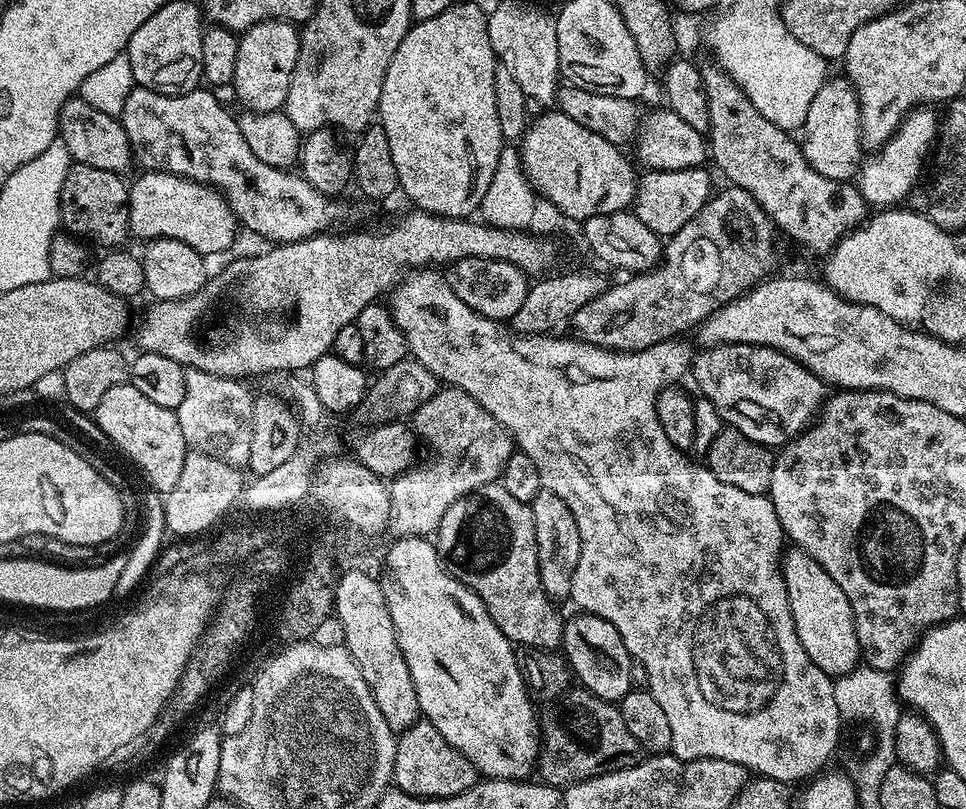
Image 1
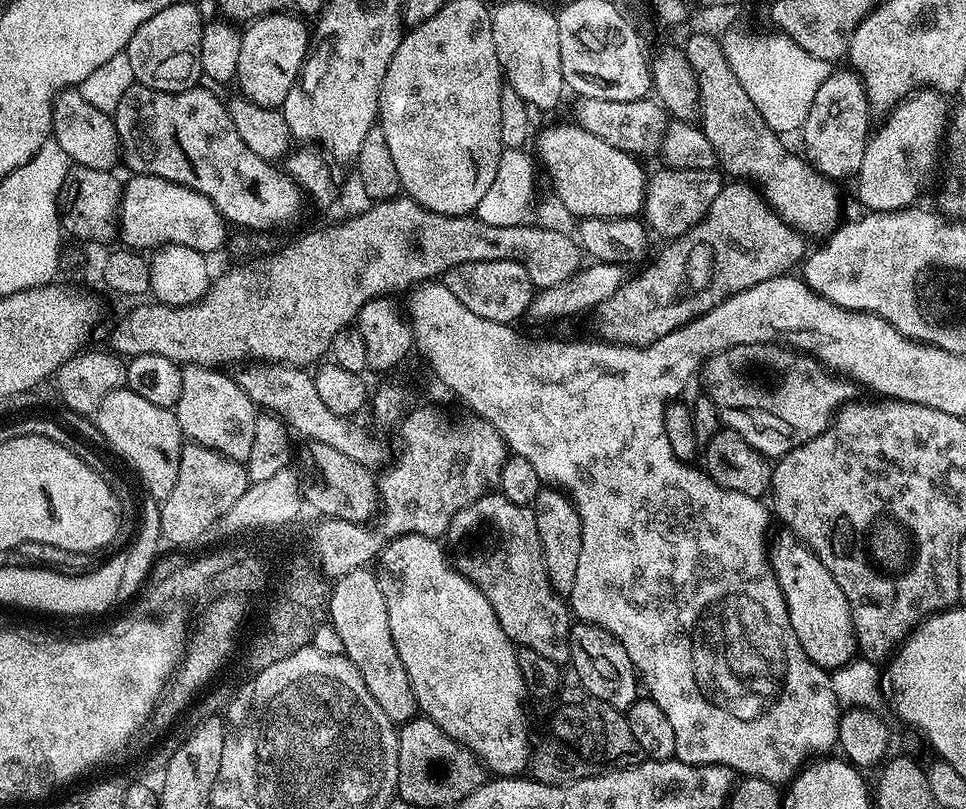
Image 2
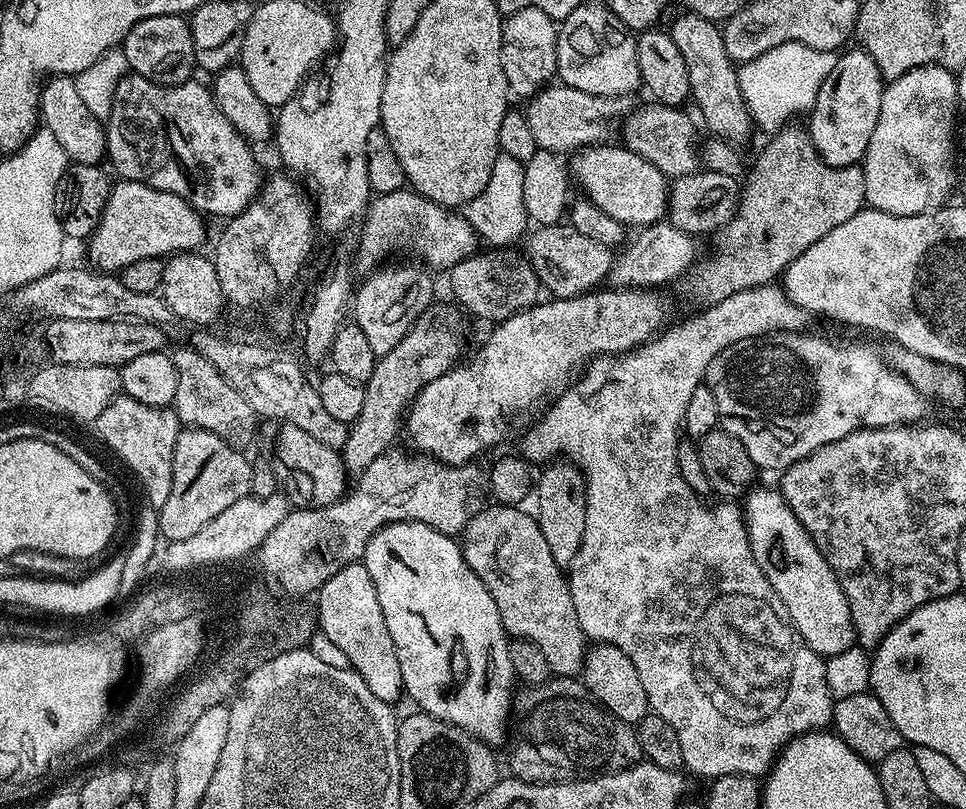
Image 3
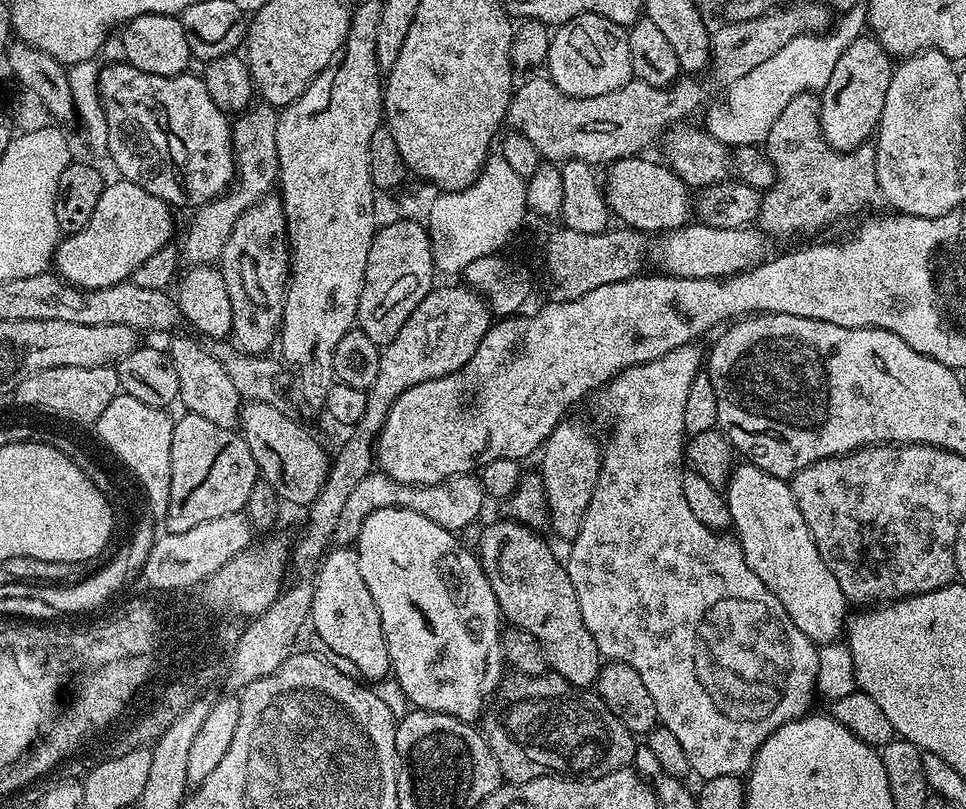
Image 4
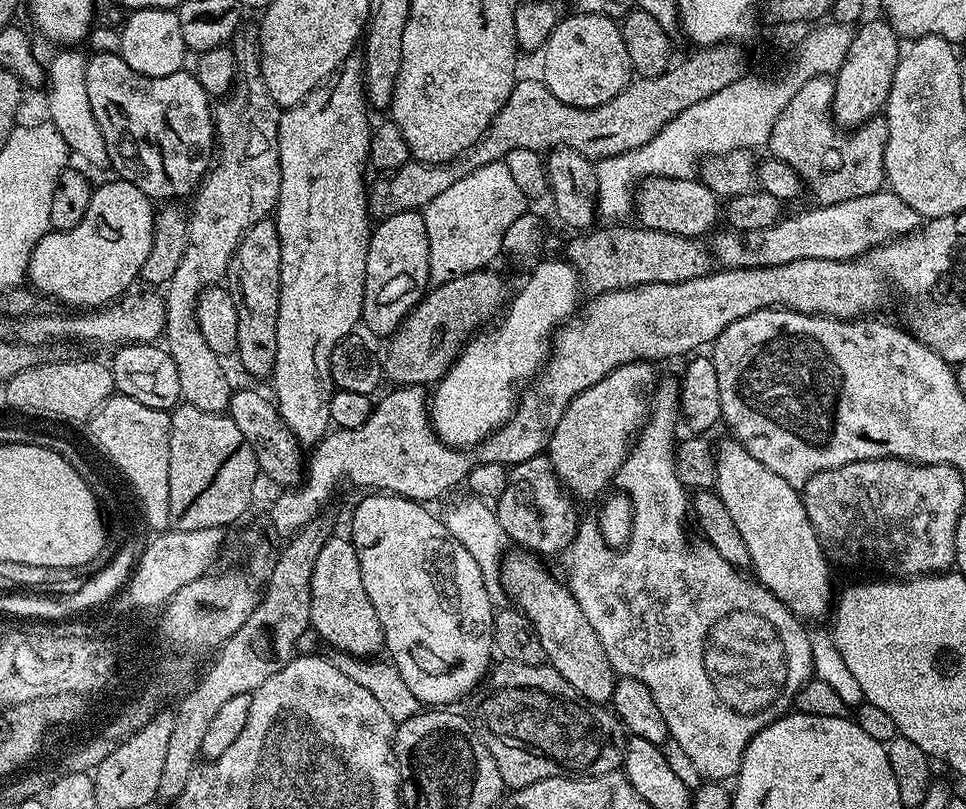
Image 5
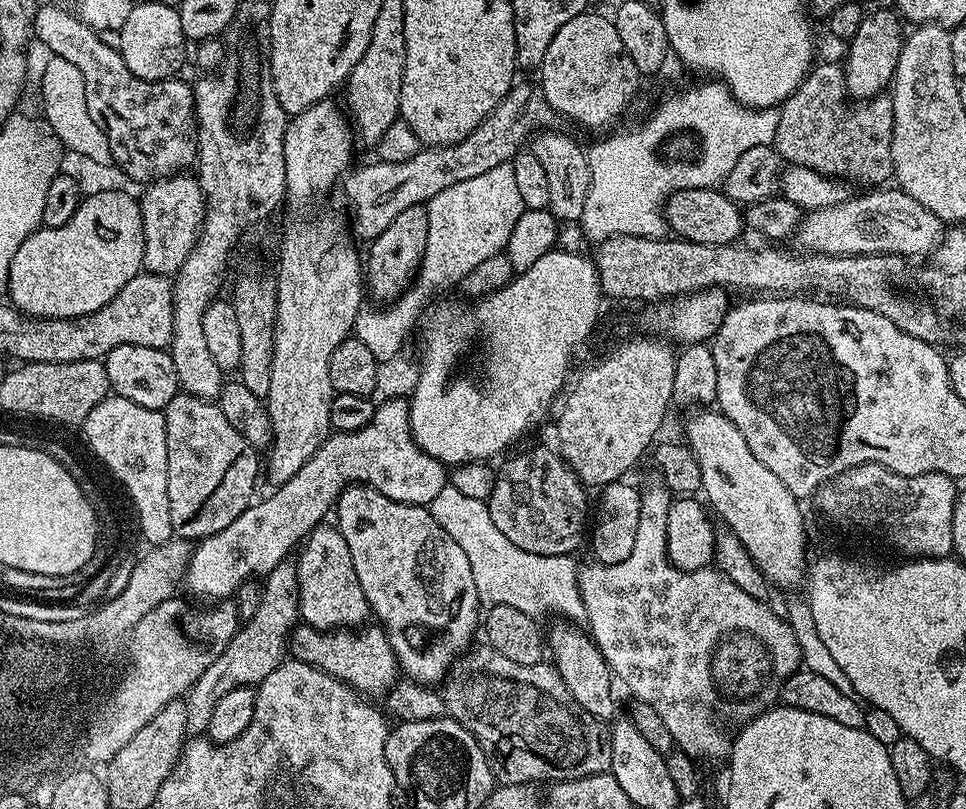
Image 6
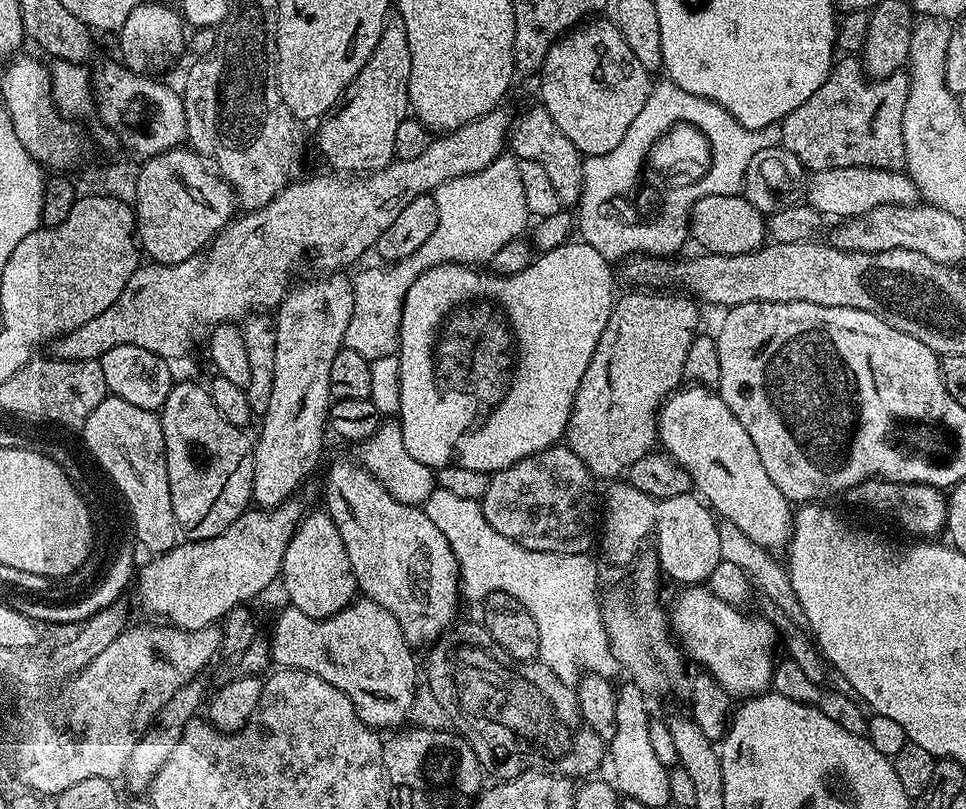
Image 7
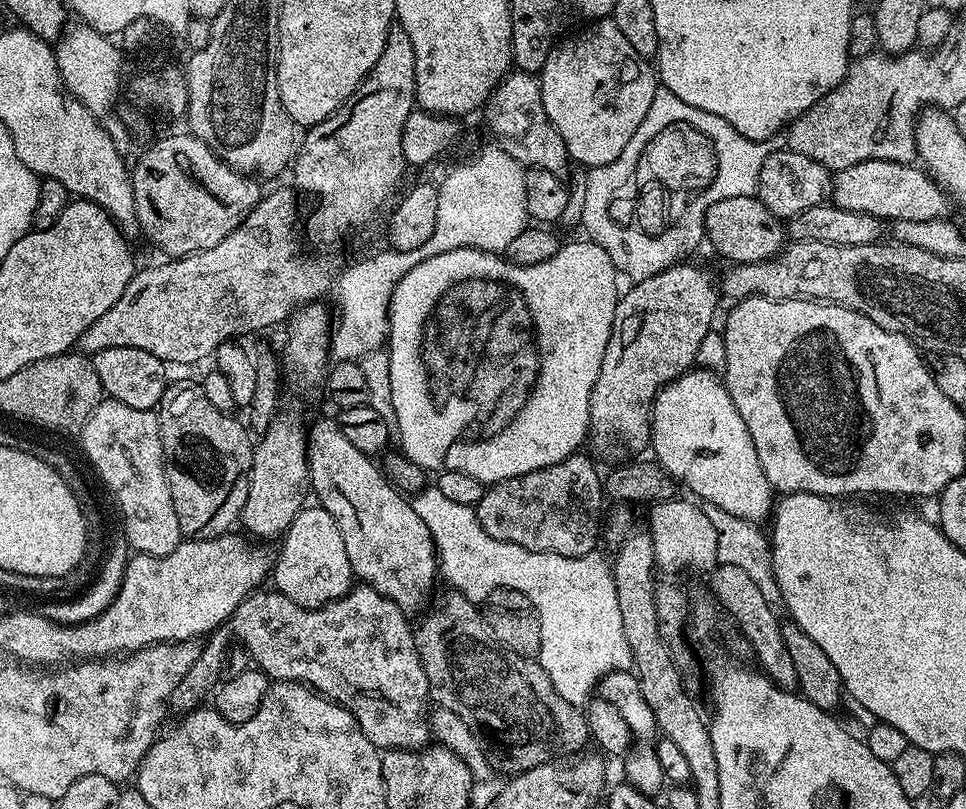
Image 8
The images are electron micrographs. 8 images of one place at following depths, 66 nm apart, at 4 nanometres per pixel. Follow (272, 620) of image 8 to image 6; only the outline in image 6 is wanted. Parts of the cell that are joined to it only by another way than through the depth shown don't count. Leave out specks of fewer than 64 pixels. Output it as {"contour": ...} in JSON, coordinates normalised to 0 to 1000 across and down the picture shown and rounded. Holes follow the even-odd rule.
{"contour":[[[311,769],[300,782],[301,815],[312,816],[337,833],[350,838],[356,845],[376,858],[378,862],[401,862],[406,849],[412,844],[416,827],[404,796],[404,789],[393,774],[381,776],[373,774],[367,779],[340,779],[322,776]]]}

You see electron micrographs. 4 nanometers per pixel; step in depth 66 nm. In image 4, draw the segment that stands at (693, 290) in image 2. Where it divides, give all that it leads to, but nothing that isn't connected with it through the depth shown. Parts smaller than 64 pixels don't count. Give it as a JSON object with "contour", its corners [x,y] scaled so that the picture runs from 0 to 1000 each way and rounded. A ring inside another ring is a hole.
{"contour":[[[831,114],[818,121],[818,127],[810,135],[810,141],[805,141],[801,156],[797,156],[797,166],[789,174],[789,187],[799,197],[803,211],[802,225],[787,244],[785,282],[796,293],[845,287],[848,282],[863,276],[869,267],[882,267],[889,257],[896,256],[903,246],[908,246],[906,177],[892,178],[879,188],[869,188],[860,183],[849,159],[849,121],[846,115]]]}

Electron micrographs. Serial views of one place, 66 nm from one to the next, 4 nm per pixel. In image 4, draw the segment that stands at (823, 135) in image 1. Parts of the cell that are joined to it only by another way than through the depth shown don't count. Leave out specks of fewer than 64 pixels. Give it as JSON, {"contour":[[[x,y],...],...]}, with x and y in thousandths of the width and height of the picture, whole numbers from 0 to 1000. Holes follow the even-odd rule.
{"contour":[[[902,42],[882,49],[871,69],[862,73],[863,87],[859,101],[848,115],[849,159],[857,179],[869,188],[879,188],[904,172],[911,153],[917,125],[917,111],[921,108],[924,70]]]}

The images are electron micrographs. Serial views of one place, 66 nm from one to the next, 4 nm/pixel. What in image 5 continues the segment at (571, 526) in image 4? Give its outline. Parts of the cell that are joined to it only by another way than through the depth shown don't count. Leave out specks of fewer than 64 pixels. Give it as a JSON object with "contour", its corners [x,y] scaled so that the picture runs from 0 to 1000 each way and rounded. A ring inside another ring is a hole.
{"contour":[[[671,447],[644,452],[640,457],[627,462],[627,467],[623,467],[623,472],[615,472],[615,477],[611,477],[611,482],[602,482],[602,487],[595,489],[590,497],[590,502],[586,502],[586,507],[582,512],[582,522],[578,522],[578,527],[569,541],[565,562],[573,576],[580,597],[597,619],[615,617],[617,608],[623,607],[628,598],[633,600],[637,595],[644,571],[650,564],[652,541],[661,535],[671,517],[673,499],[669,493],[669,485],[667,489],[667,478],[670,475],[678,476],[681,470],[681,464],[679,465],[679,460],[675,455],[678,454]]]}

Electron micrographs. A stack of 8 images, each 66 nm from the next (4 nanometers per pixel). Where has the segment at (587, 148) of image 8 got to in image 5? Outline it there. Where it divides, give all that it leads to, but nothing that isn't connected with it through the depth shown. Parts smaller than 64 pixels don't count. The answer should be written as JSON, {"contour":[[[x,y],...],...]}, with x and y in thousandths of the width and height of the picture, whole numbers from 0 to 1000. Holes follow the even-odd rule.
{"contour":[[[610,15],[585,19],[561,61],[563,69],[564,106],[586,131],[614,133],[631,126],[656,96],[652,67],[648,67],[648,52],[644,52],[642,30],[633,20],[620,20]]]}

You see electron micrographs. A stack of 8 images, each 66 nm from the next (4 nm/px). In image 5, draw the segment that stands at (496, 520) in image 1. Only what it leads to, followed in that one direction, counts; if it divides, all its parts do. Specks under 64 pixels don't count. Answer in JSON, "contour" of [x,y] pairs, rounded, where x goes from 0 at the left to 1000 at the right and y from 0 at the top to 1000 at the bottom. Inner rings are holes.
{"contour":[[[547,680],[532,681],[536,682],[527,681],[518,693],[518,721],[521,723],[523,733],[527,738],[530,735],[529,745],[537,755],[542,756],[545,764],[549,764],[557,789],[563,796],[564,817],[570,826],[578,828],[578,833],[582,833],[582,838],[586,838],[586,843],[590,843],[590,848],[594,848],[594,853],[598,853],[602,864],[611,867],[612,870],[628,871],[636,858],[640,836],[634,828],[634,820],[627,803],[623,803],[623,794],[619,790],[619,784],[615,784],[615,774],[611,774],[607,759],[602,759],[602,749],[598,749],[598,744],[593,739],[592,732],[583,716],[575,717],[563,703],[564,693],[558,686]]]}

